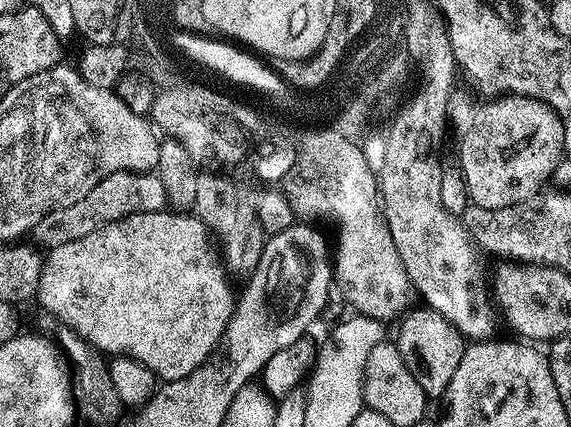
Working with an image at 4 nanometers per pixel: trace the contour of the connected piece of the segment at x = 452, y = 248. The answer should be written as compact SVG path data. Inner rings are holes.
M437 141L437 146L429 145L429 149L415 159L415 163L397 163L395 155L391 155L388 145L382 146L381 163L377 165L379 178L379 200L383 203L383 217L387 220L389 235L393 235L393 243L397 247L397 255L401 255L401 263L409 275L414 290L424 297L426 304L436 309L453 327L457 327L464 338L472 342L481 341L492 336L491 313L487 309L479 309L483 305L483 267L479 263L480 250L471 240L462 220L450 213L441 201L441 175L443 165L439 156L445 141Z

